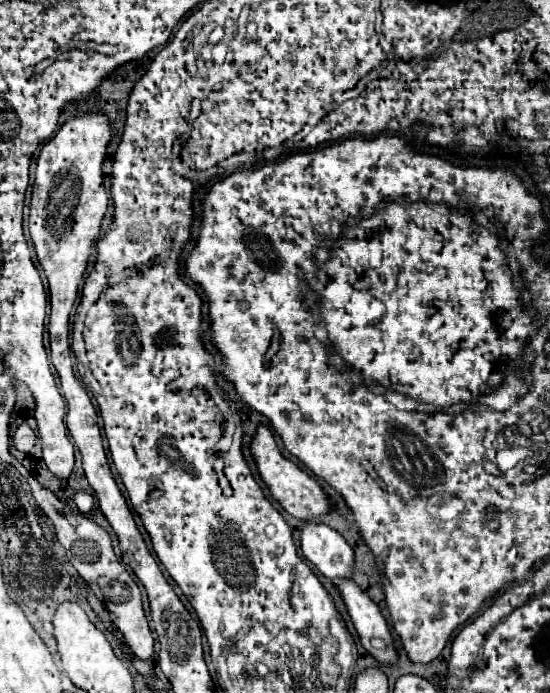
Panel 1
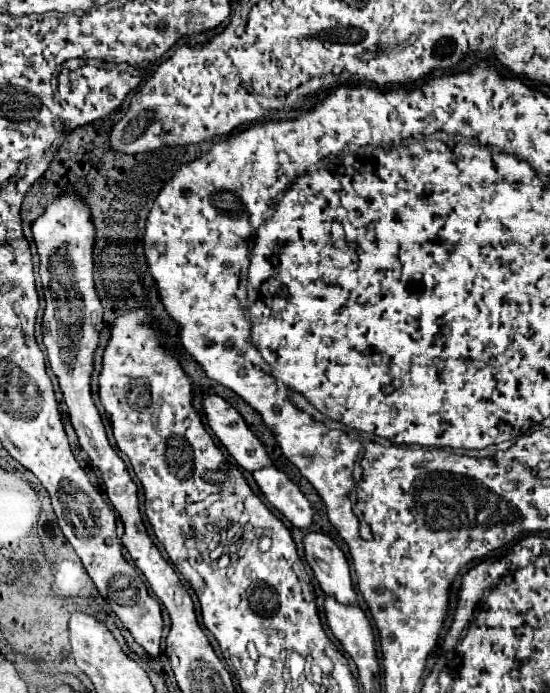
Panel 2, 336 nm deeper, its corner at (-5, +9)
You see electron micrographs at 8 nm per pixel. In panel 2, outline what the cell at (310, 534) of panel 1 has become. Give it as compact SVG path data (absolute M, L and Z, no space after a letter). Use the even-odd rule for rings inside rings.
M274 465L258 469L252 473L256 485L264 493L266 501L278 509L294 527L310 529L312 525L312 505L302 495L302 491L288 479L286 473Z

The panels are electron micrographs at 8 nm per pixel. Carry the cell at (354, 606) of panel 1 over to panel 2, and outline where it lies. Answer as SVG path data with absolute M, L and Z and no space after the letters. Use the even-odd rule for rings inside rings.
M308 531L302 539L304 557L314 571L326 595L336 597L340 603L356 603L356 593L350 579L350 567L338 545L320 531Z

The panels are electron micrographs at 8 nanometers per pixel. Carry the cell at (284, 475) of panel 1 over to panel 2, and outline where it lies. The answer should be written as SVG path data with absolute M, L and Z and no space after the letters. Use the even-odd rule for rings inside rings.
M204 395L202 411L206 415L208 427L240 467L252 473L272 463L264 445L248 429L242 415L234 407L230 407L228 401L218 395Z

